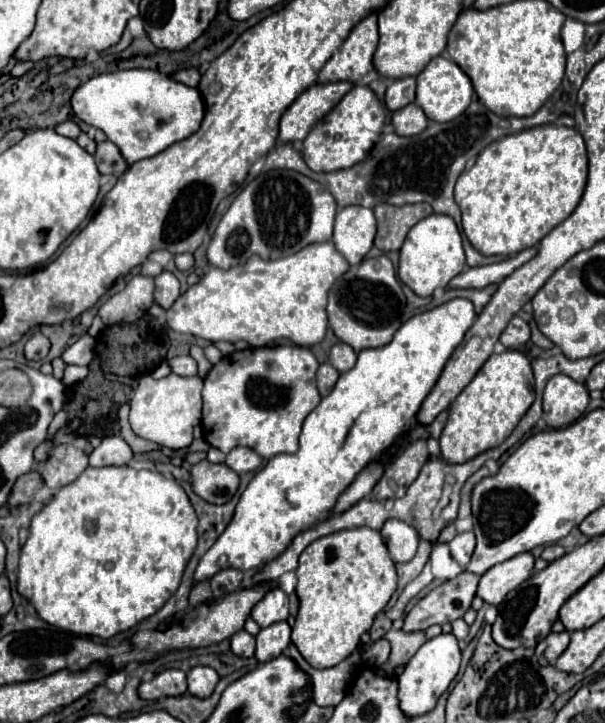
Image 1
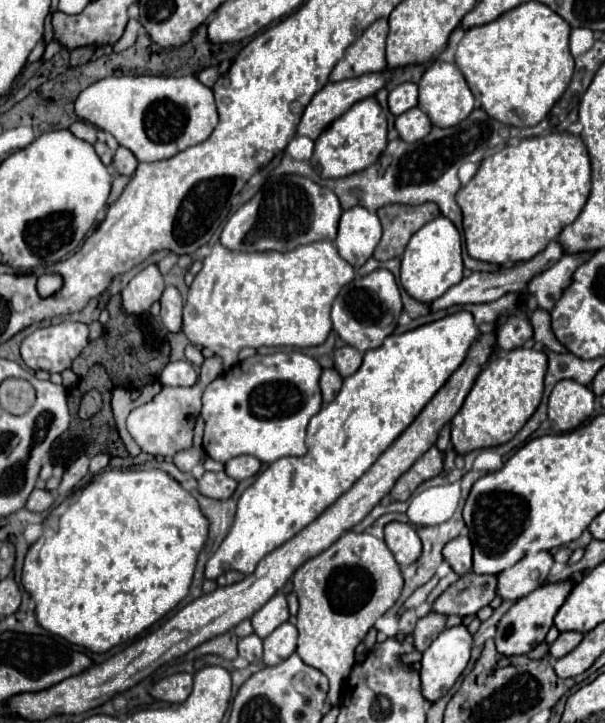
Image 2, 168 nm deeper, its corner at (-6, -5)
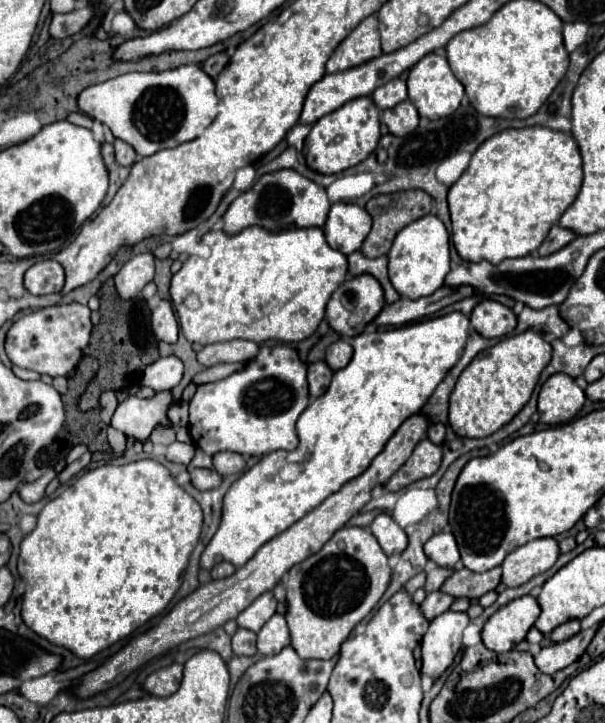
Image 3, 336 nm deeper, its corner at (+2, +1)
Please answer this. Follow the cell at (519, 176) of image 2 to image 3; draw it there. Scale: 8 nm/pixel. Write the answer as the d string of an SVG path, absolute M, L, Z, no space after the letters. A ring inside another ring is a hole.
M542 125L522 127L522 129L504 129L504 131L496 133L496 135L492 135L488 141L484 141L484 145L480 145L480 149L474 151L468 169L462 173L462 177L448 191L448 207L450 207L450 219L452 219L452 243L454 243L456 251L458 251L458 255L464 261L472 261L472 263L478 263L478 261L486 259L486 261L490 261L490 263L496 265L496 263L500 263L504 259L526 257L526 255L530 255L532 251L536 251L542 245L542 241L546 239L550 227L558 223L558 219L562 217L562 213L576 199L580 187L582 187L582 157L580 157L578 145L576 145L576 141L574 141L574 137L570 133L554 131L554 129L548 129L548 127L542 127Z

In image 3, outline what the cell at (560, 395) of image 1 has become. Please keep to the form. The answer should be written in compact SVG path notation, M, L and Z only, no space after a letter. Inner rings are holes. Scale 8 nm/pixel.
M556 373L546 379L538 395L540 421L562 425L572 421L586 401L584 391L566 373Z

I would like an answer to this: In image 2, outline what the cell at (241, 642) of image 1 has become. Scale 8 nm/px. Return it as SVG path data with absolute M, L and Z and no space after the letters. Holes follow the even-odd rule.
M248 635L238 641L238 655L250 663L262 663L262 639L258 635Z

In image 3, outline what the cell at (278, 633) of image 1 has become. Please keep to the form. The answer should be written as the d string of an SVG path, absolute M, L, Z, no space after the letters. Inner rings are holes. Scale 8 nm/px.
M274 613L266 625L258 631L258 651L260 655L276 655L290 645L288 625L280 613Z

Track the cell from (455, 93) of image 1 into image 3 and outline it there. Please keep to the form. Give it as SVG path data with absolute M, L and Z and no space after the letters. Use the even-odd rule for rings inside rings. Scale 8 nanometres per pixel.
M430 53L430 55L422 57L410 69L406 85L408 85L408 99L416 105L420 117L428 117L428 119L440 119L440 117L452 115L460 107L460 101L464 97L464 87L454 77L454 73L452 73L446 57L440 57L436 53Z

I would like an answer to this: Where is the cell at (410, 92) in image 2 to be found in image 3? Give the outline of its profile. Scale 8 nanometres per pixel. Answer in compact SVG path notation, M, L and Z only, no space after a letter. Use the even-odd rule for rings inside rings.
M392 79L372 93L372 99L378 109L390 109L390 107L398 105L400 101L404 101L406 97L408 97L406 83L402 79Z

